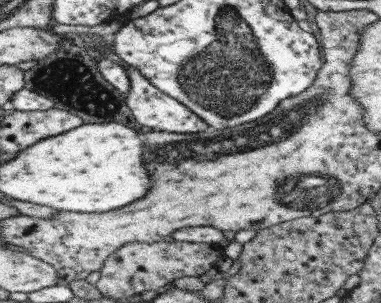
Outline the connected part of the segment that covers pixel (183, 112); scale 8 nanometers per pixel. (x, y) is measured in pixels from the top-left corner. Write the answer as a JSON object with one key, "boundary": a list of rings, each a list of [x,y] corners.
{"boundary":[[[122,61],[126,70],[130,74],[132,87],[128,93],[128,105],[134,113],[134,117],[152,129],[160,132],[168,132],[170,134],[196,134],[207,131],[210,127],[195,112],[192,112],[187,104],[180,103],[179,100],[173,99],[172,96],[166,95],[162,89],[156,87],[147,76],[140,73],[140,69],[132,67],[130,63]]]}

